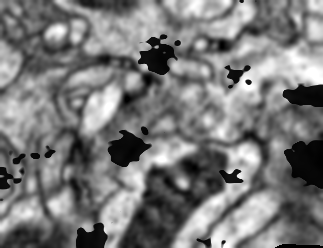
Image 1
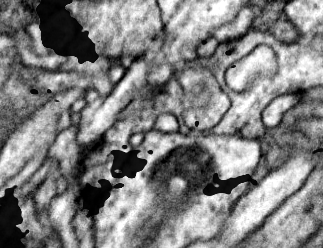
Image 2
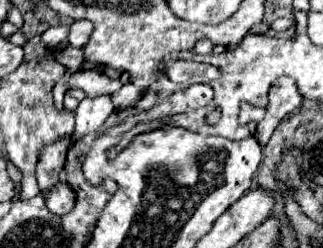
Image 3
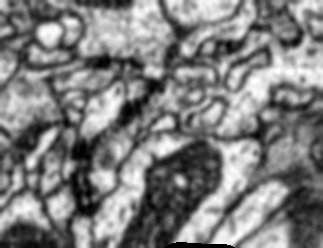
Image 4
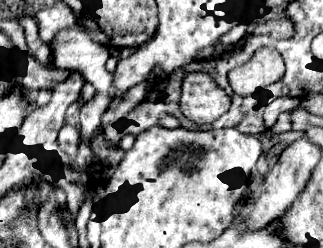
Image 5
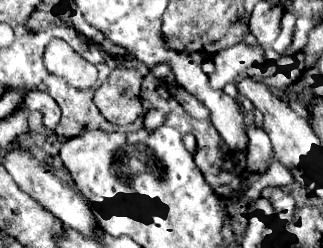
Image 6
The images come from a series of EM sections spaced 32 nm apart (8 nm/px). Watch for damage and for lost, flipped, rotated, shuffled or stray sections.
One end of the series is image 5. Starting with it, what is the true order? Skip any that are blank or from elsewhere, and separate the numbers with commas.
5, 6, 2, 4, 1, 3

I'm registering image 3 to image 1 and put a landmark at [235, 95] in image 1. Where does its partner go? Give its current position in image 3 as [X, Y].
[243, 96]

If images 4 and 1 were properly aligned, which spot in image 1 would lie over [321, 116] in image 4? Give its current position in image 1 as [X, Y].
[316, 113]

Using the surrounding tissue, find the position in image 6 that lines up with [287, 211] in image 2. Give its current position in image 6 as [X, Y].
[36, 215]

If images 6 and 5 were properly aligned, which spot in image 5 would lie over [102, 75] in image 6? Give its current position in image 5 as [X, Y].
[223, 79]

